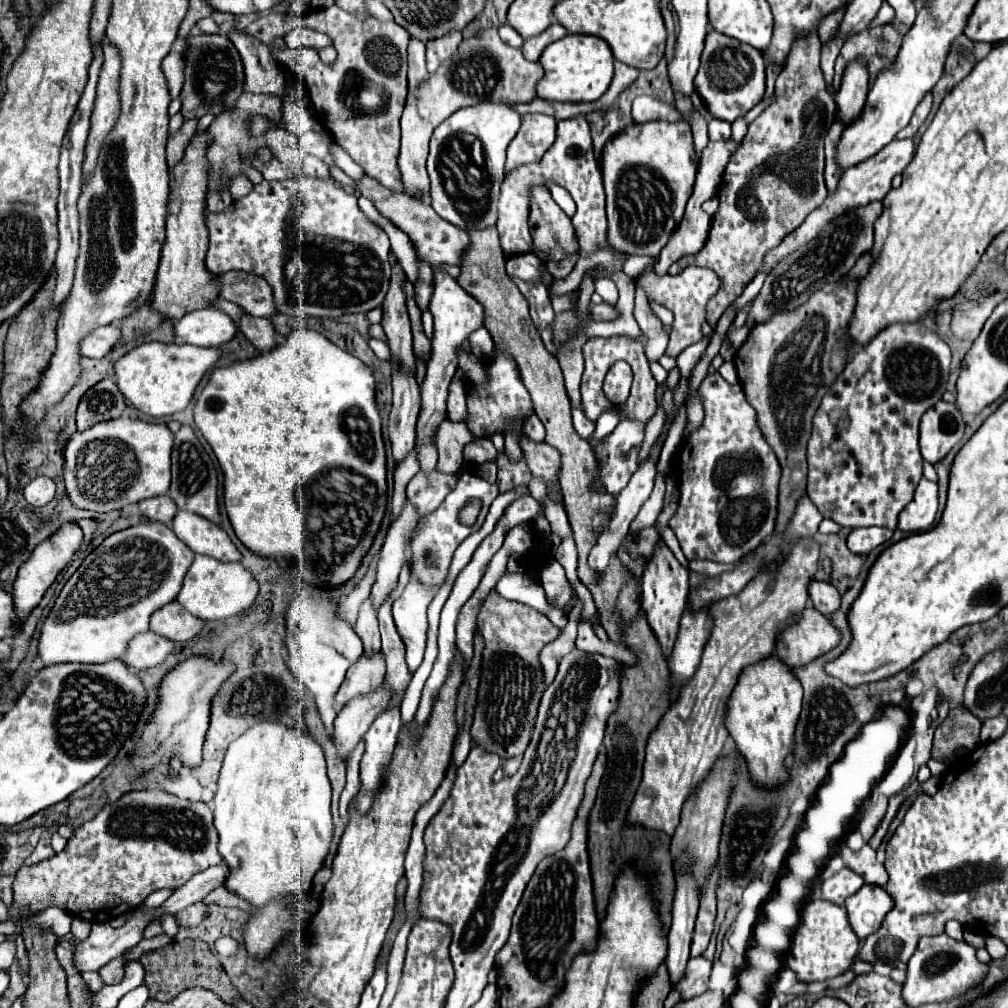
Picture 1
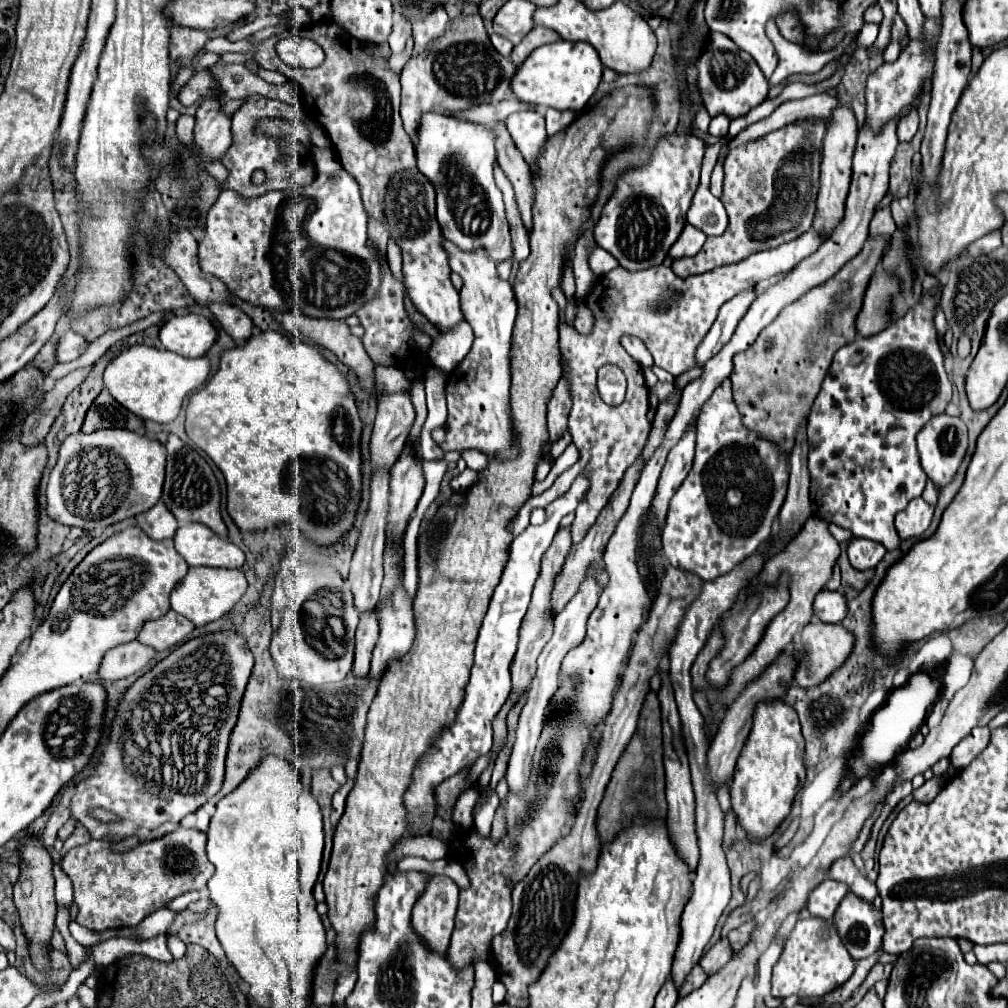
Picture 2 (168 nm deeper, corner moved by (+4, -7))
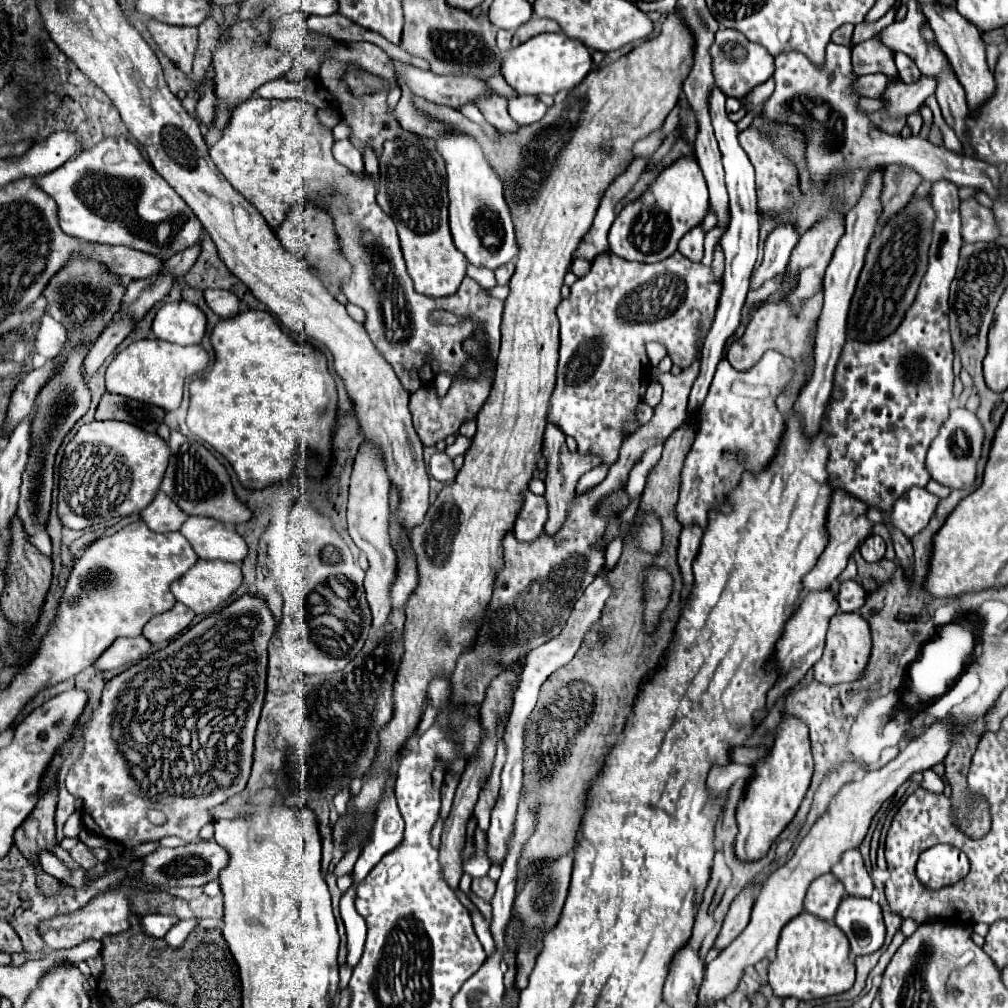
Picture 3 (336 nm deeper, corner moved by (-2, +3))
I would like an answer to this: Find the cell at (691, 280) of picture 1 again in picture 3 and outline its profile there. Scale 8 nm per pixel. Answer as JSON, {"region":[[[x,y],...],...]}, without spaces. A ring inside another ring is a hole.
{"region":[[[612,251],[608,253],[602,253],[598,255],[594,261],[592,261],[592,267],[590,271],[580,277],[572,289],[570,289],[570,297],[564,299],[560,305],[558,305],[558,319],[560,319],[560,363],[558,363],[558,379],[556,379],[556,389],[554,389],[554,395],[552,395],[552,407],[550,407],[550,413],[548,413],[548,421],[556,423],[566,435],[572,435],[578,443],[578,453],[580,455],[598,455],[602,459],[602,465],[595,467],[594,469],[585,473],[578,481],[576,486],[576,494],[582,494],[587,489],[595,487],[601,483],[607,473],[608,468],[612,467],[618,457],[620,457],[620,449],[622,449],[622,443],[624,439],[628,439],[630,435],[626,433],[626,423],[634,423],[638,419],[638,405],[644,401],[644,395],[646,395],[646,387],[650,385],[652,381],[652,366],[648,357],[646,357],[646,351],[644,351],[644,343],[646,341],[658,341],[666,347],[668,351],[668,357],[680,365],[680,367],[686,367],[686,365],[692,365],[698,355],[700,355],[700,345],[702,341],[706,339],[706,333],[710,331],[710,325],[714,323],[714,313],[716,313],[716,307],[718,307],[718,301],[720,301],[720,295],[722,295],[722,283],[718,281],[718,277],[714,277],[714,269],[712,265],[702,265],[702,263],[694,263],[690,259],[686,259],[684,255],[680,255],[678,251],[672,253],[670,257],[666,257],[664,261],[658,261],[658,263],[652,263],[652,265],[646,265],[646,263],[634,263],[634,261],[626,261],[626,259],[620,259],[618,255],[614,255]]]}

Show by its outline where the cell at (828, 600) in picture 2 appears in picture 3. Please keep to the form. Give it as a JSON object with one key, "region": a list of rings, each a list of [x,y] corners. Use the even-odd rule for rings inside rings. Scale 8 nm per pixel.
{"region":[[[842,581],[834,597],[840,611],[858,611],[866,601],[866,591],[856,581]]]}

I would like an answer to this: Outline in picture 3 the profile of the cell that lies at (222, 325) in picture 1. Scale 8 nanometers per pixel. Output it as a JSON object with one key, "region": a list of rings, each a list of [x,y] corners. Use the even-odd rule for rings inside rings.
{"region":[[[188,301],[166,303],[158,309],[152,331],[158,339],[178,345],[194,345],[200,343],[206,333],[206,315]]]}

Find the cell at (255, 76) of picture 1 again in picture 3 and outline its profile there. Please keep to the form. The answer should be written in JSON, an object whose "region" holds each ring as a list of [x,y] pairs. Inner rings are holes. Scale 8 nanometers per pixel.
{"region":[[[248,99],[232,111],[228,127],[210,147],[210,157],[228,183],[262,213],[272,229],[282,223],[290,205],[302,203],[304,199],[316,201],[334,217],[342,251],[354,267],[342,291],[350,303],[366,311],[364,327],[372,343],[408,391],[432,385],[440,371],[448,371],[456,379],[458,371],[466,367],[466,373],[474,377],[480,369],[462,349],[462,341],[480,323],[486,323],[488,353],[496,359],[504,301],[488,297],[470,277],[464,277],[460,289],[450,297],[430,299],[414,291],[402,259],[396,225],[376,203],[376,189],[370,175],[358,179],[336,163],[332,157],[332,131],[318,123],[314,105],[300,99]],[[434,311],[466,315],[470,321],[462,323],[462,327],[432,323],[430,317]]]}

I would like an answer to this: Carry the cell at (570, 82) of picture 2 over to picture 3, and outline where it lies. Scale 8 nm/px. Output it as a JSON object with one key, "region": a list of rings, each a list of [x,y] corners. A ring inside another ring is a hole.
{"region":[[[544,33],[528,39],[516,49],[510,49],[504,63],[502,75],[510,87],[520,95],[556,95],[558,91],[572,91],[592,71],[592,51],[582,41],[572,41],[564,33]]]}

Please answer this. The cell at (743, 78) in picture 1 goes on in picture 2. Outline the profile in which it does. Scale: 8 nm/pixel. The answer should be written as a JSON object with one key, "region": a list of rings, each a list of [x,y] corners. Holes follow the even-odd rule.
{"region":[[[710,33],[702,49],[702,55],[696,61],[696,67],[698,67],[698,83],[704,107],[712,117],[716,117],[718,113],[724,113],[732,119],[742,117],[750,109],[760,105],[768,95],[768,81],[760,71],[760,67],[756,65],[756,61],[722,33]]]}

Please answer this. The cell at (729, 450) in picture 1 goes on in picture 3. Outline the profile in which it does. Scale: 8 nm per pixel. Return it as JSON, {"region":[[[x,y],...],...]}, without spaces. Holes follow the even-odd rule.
{"region":[[[768,351],[758,365],[754,365],[748,371],[736,371],[726,359],[718,363],[714,381],[710,385],[708,397],[700,409],[700,421],[696,439],[692,443],[692,449],[684,461],[682,469],[682,481],[680,481],[680,499],[676,505],[676,517],[682,527],[686,525],[698,525],[702,529],[708,527],[710,511],[730,513],[730,493],[740,485],[740,479],[744,473],[758,475],[760,469],[766,469],[766,465],[774,459],[778,445],[784,437],[784,421],[786,417],[776,407],[776,397],[790,385],[794,379],[794,361],[790,357],[784,357],[776,351]]]}

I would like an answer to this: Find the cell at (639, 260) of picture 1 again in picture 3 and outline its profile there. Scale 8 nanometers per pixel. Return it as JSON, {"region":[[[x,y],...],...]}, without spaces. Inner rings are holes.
{"region":[[[696,225],[694,229],[690,229],[690,233],[686,233],[686,237],[680,241],[678,251],[692,259],[692,261],[700,261],[704,255],[704,231],[702,225]]]}

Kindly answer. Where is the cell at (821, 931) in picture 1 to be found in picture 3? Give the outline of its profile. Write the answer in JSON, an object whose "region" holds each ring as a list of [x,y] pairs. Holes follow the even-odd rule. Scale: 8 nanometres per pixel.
{"region":[[[800,913],[782,929],[776,959],[768,967],[768,983],[778,997],[796,997],[800,1001],[838,995],[854,985],[856,967],[848,937],[836,923],[822,921],[812,913]]]}

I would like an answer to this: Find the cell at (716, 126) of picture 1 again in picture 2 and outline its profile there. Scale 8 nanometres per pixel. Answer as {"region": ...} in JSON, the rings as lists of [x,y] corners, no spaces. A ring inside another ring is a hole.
{"region":[[[716,115],[710,121],[710,135],[722,137],[728,133],[728,127],[730,127],[730,117],[728,115]]]}

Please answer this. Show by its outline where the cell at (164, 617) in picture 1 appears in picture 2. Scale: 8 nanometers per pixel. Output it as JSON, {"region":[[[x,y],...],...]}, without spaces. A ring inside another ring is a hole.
{"region":[[[170,609],[162,619],[146,621],[138,635],[138,641],[144,645],[150,645],[156,651],[166,651],[186,641],[192,629],[194,629],[192,621],[184,619],[182,615]]]}

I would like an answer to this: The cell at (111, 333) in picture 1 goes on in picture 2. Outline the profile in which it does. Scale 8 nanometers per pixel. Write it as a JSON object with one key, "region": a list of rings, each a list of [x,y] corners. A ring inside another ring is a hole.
{"region":[[[68,331],[66,335],[62,335],[58,339],[58,345],[56,345],[56,361],[58,363],[74,361],[74,359],[78,359],[86,351],[86,347],[88,347],[88,341],[84,337],[80,337],[74,331]]]}

